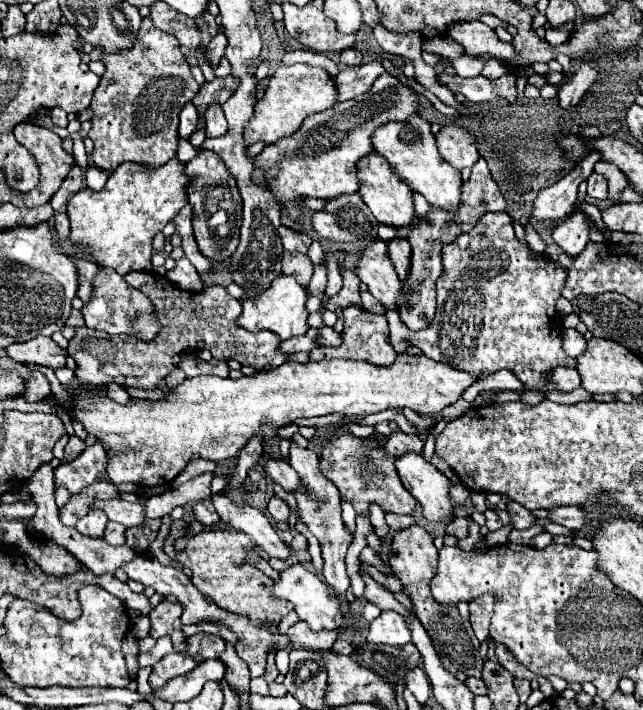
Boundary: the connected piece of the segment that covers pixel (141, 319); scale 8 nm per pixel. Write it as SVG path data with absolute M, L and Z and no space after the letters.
M98 268L92 286L92 298L82 308L84 322L88 328L104 330L108 334L138 336L142 340L154 340L158 336L162 324L158 322L152 302L142 292L126 286L126 280L120 274L116 274L112 268Z

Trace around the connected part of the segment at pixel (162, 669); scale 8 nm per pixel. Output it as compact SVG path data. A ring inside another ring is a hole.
M166 654L166 658L162 658L154 668L152 668L152 674L150 674L150 686L152 688L160 688L164 686L168 680L176 678L176 676L184 676L188 674L190 670L196 668L196 662L186 656L186 654Z

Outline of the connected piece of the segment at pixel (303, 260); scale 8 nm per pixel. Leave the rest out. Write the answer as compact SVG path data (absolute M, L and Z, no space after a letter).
M284 252L282 254L282 274L294 274L298 282L310 280L310 258L298 252Z

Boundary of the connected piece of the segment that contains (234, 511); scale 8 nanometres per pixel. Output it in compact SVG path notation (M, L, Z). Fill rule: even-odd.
M224 494L212 496L212 502L216 506L216 512L220 514L220 518L226 524L252 536L256 546L260 546L268 556L274 556L280 560L290 558L292 548L286 542L282 542L278 532L270 526L270 522L266 520L266 516L260 510L256 510L248 504L242 504L242 502L232 502Z

